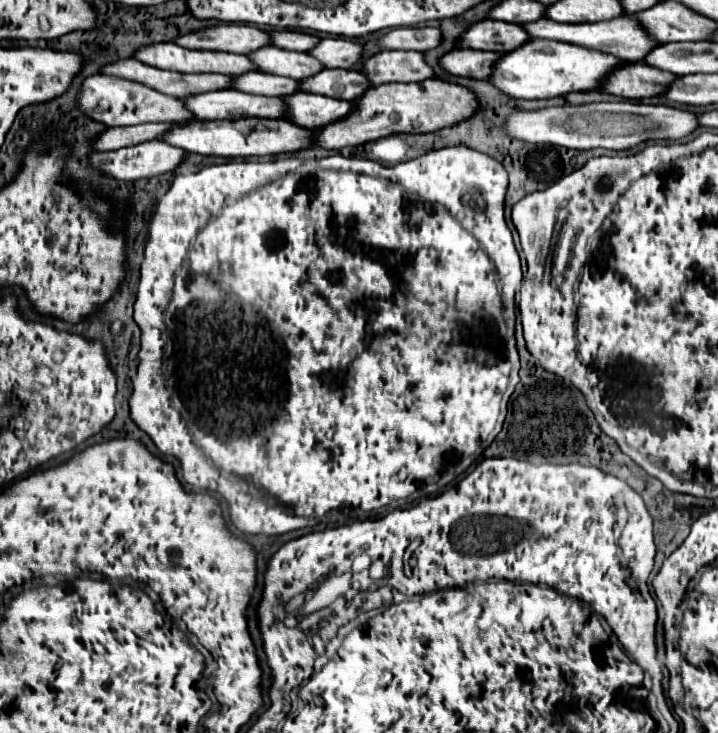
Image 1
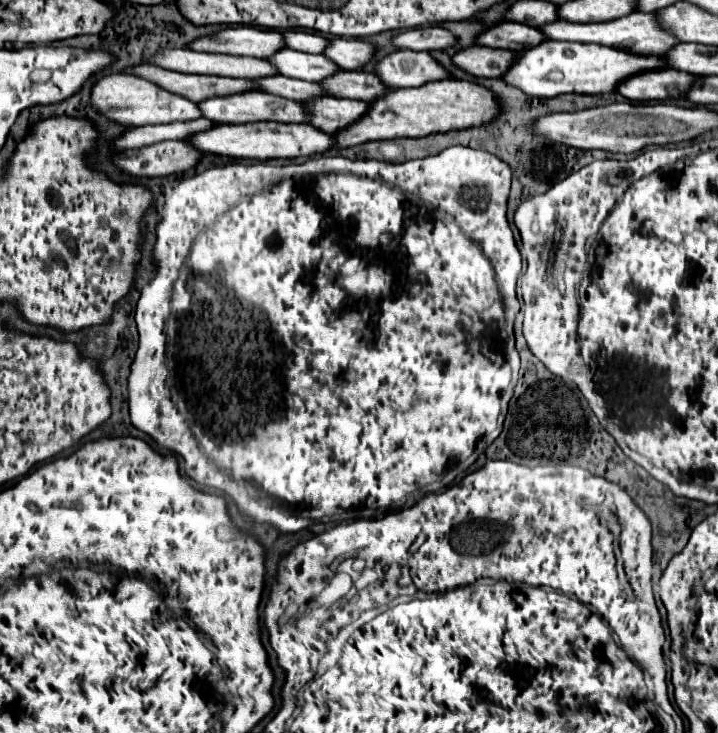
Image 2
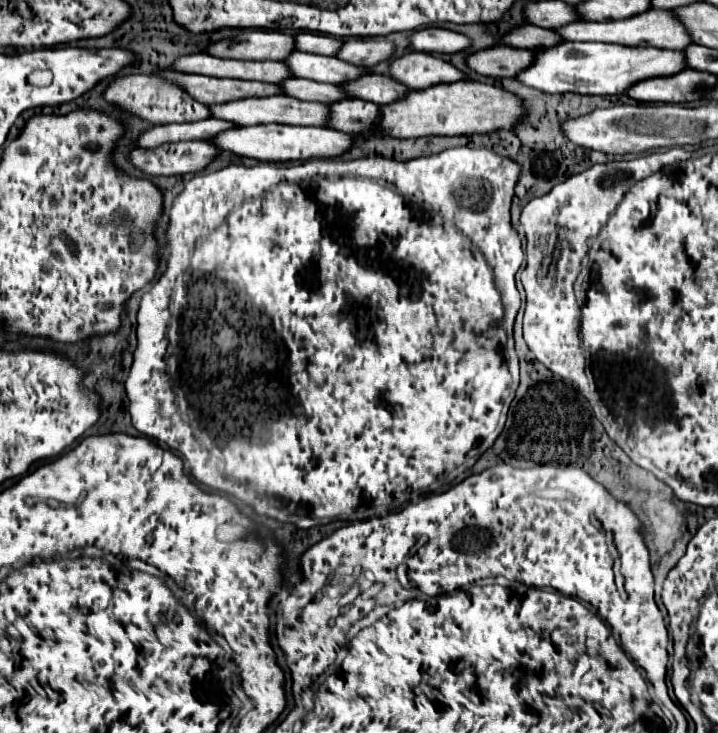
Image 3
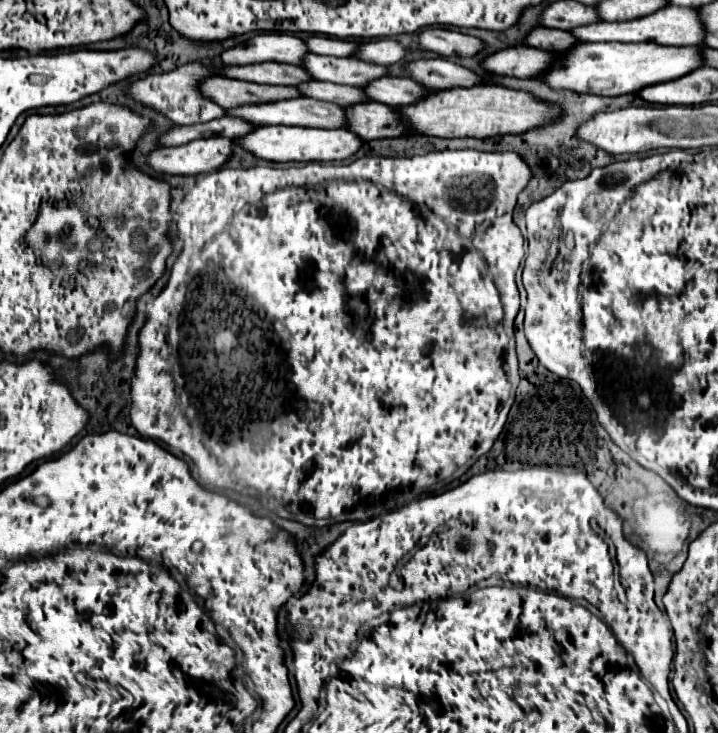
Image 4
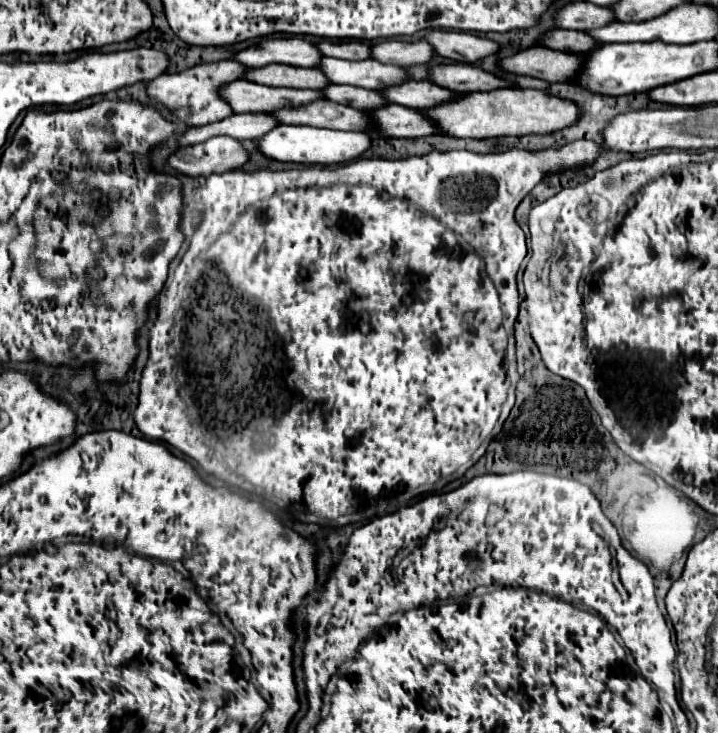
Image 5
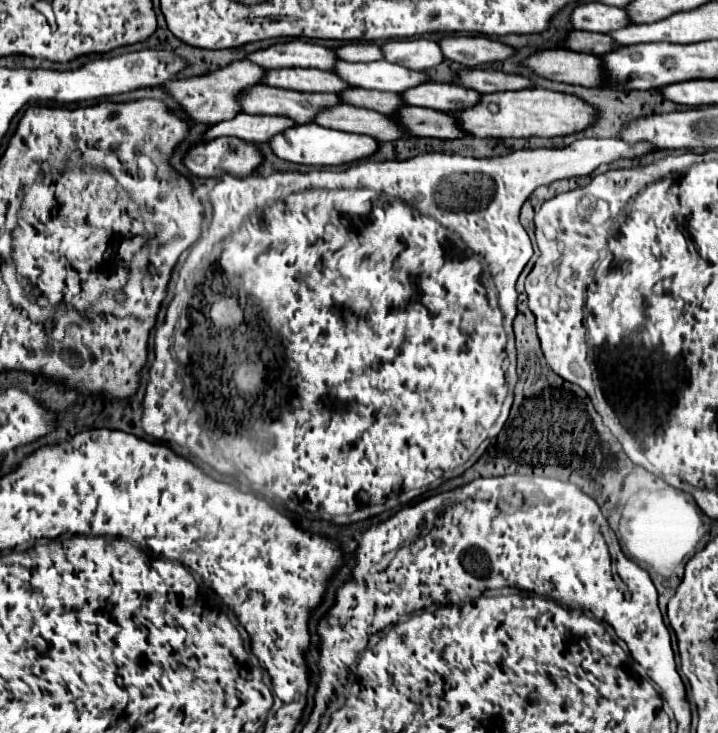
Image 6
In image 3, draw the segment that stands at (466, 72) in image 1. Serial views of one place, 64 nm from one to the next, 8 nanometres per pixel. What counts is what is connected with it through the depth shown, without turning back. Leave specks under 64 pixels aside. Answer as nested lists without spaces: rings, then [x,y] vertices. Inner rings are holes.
[[[492,46],[478,50],[466,58],[470,70],[492,78],[514,78],[532,62],[532,50],[518,50],[510,46]]]

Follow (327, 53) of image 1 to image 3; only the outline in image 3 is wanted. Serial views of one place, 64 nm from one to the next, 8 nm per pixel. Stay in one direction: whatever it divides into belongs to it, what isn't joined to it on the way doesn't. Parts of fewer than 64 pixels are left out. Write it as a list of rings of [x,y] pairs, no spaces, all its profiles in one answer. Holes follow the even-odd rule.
[[[344,40],[340,50],[336,52],[338,60],[344,60],[348,64],[370,68],[378,64],[380,60],[388,60],[394,52],[394,44],[386,40]]]

